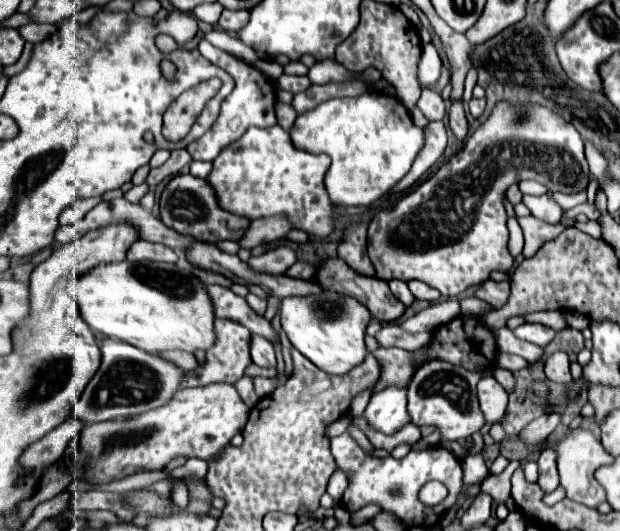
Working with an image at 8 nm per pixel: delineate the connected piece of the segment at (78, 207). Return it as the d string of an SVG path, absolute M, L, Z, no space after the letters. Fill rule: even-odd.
M102 197L76 199L72 205L68 205L68 207L60 213L60 217L58 217L60 225L74 225L74 223L78 223L92 207L96 207L100 201L102 201Z

